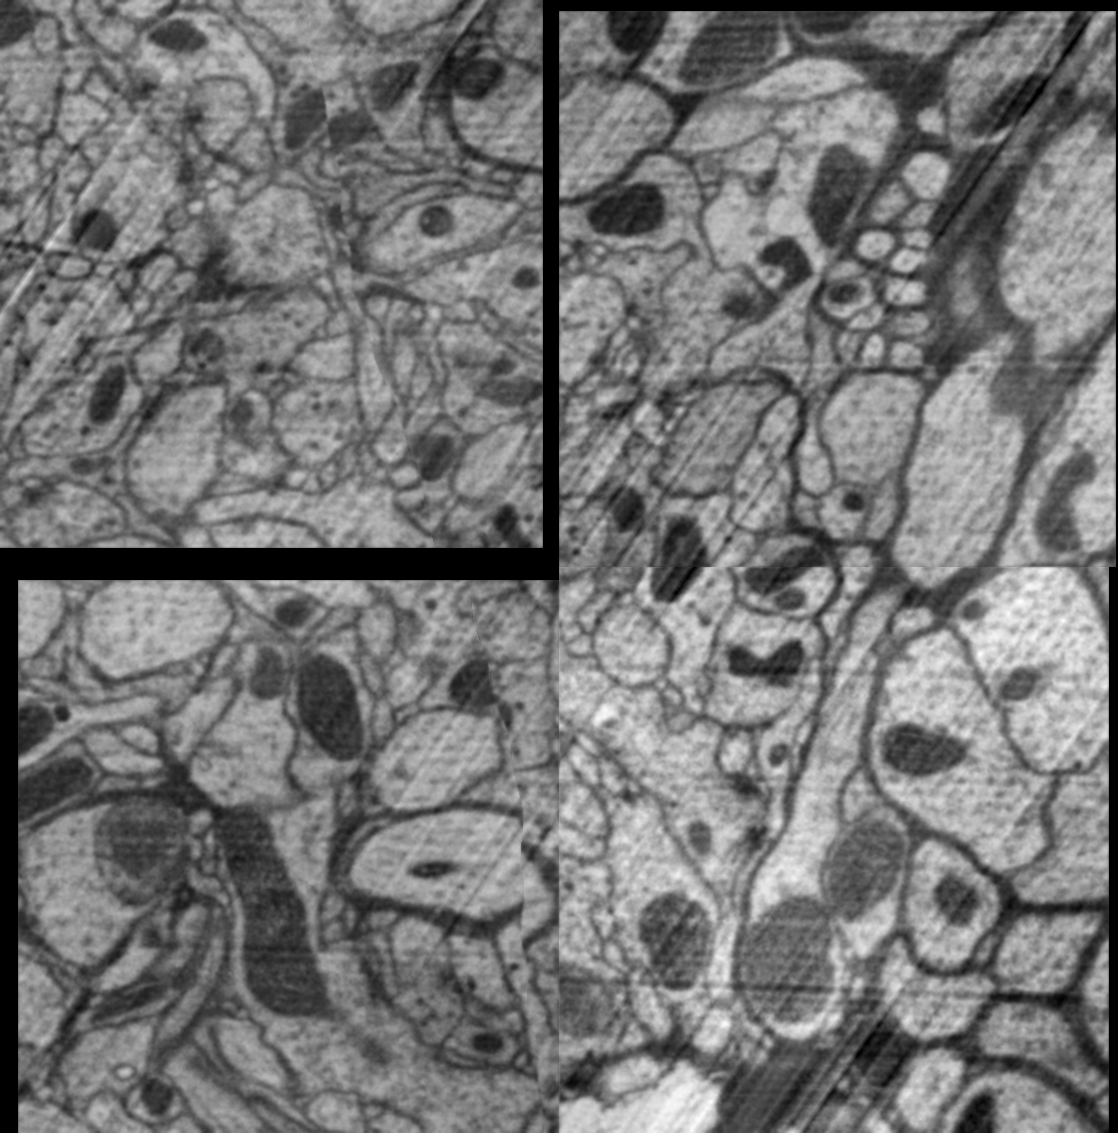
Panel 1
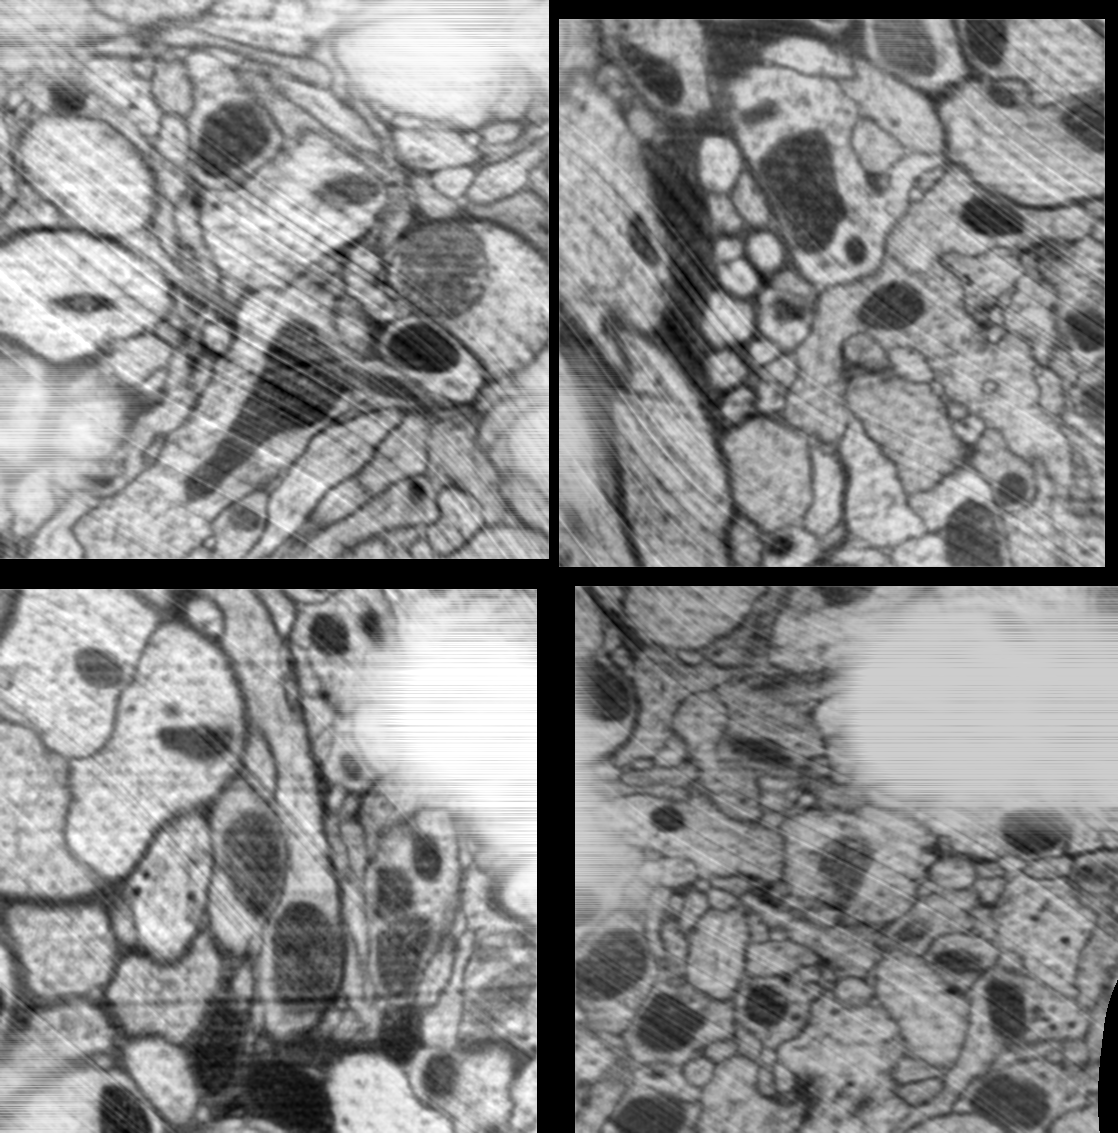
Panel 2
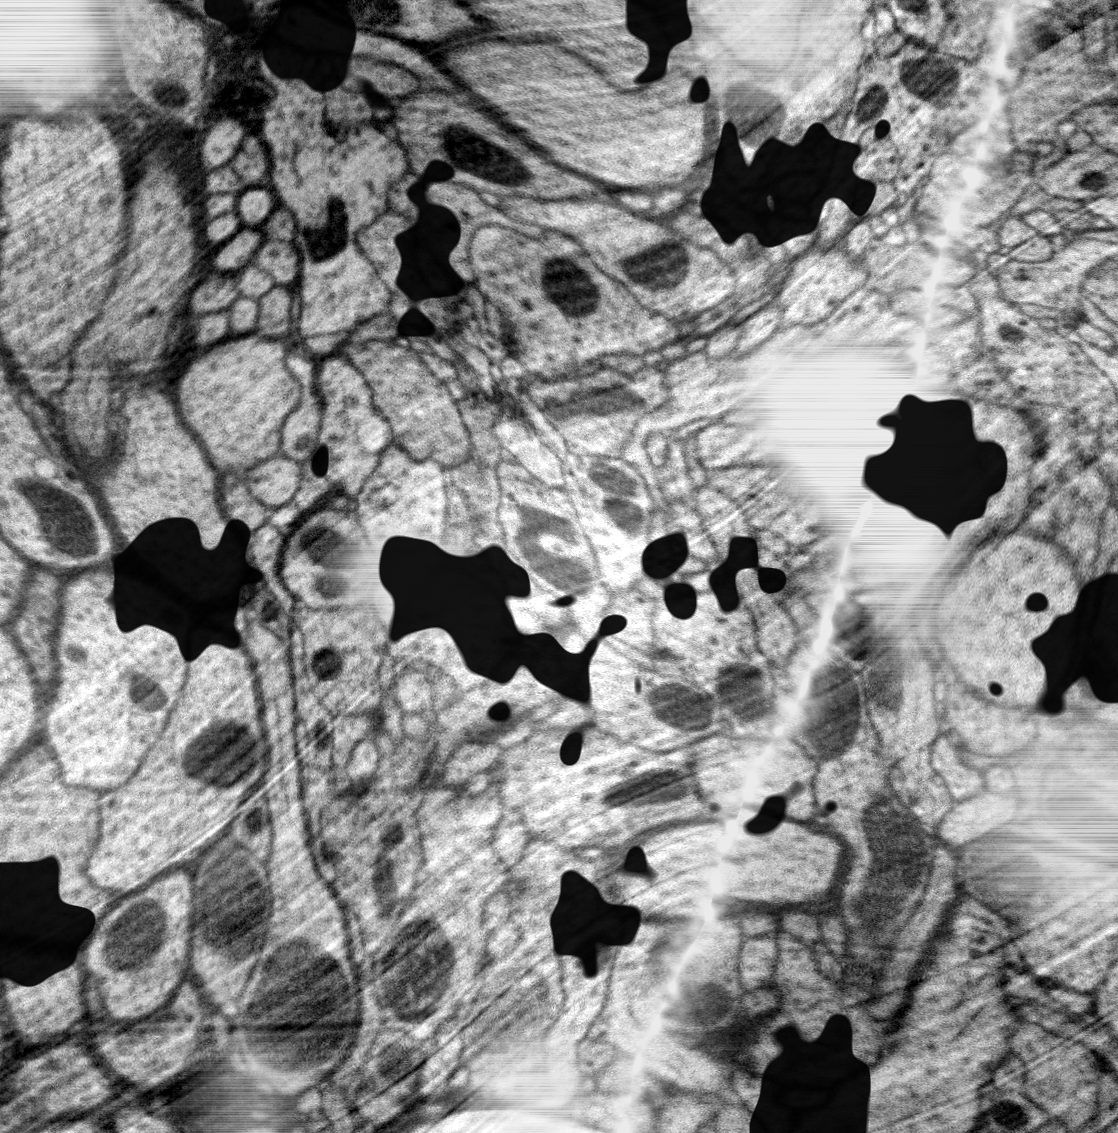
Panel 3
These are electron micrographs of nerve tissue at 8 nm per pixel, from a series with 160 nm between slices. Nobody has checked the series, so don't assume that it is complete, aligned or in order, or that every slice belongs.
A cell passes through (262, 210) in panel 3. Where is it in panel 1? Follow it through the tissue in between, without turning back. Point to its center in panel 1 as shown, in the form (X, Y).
(872, 245)

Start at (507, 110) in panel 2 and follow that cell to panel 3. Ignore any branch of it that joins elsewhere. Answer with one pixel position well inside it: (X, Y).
(1028, 768)

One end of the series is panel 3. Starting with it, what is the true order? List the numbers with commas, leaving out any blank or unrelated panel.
3, 1, 2

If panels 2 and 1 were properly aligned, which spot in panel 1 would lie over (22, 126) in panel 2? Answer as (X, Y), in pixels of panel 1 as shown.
(528, 746)

